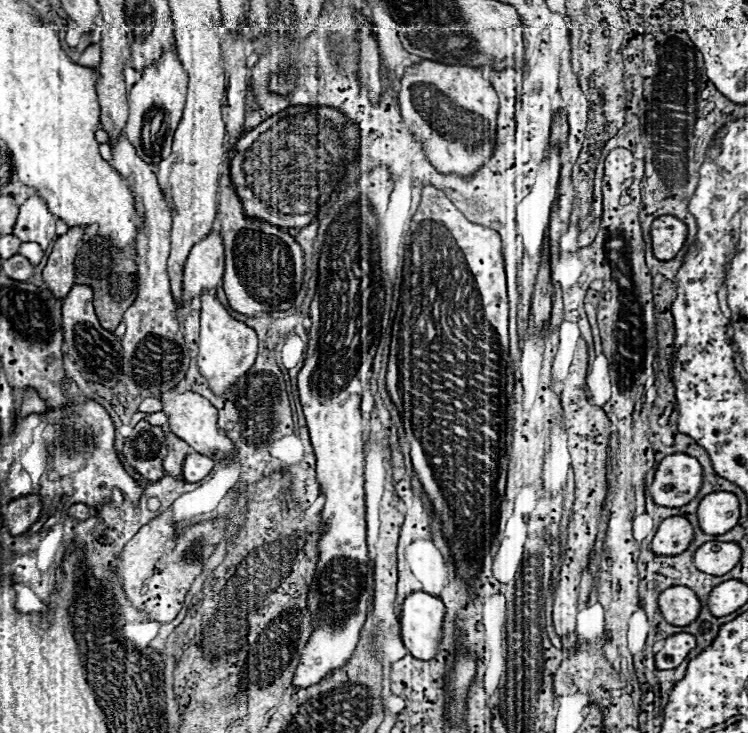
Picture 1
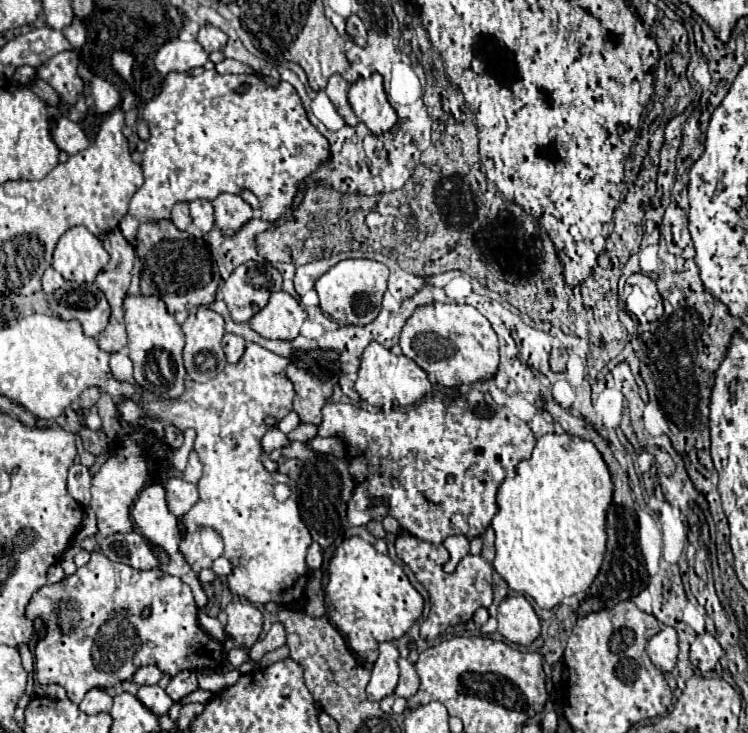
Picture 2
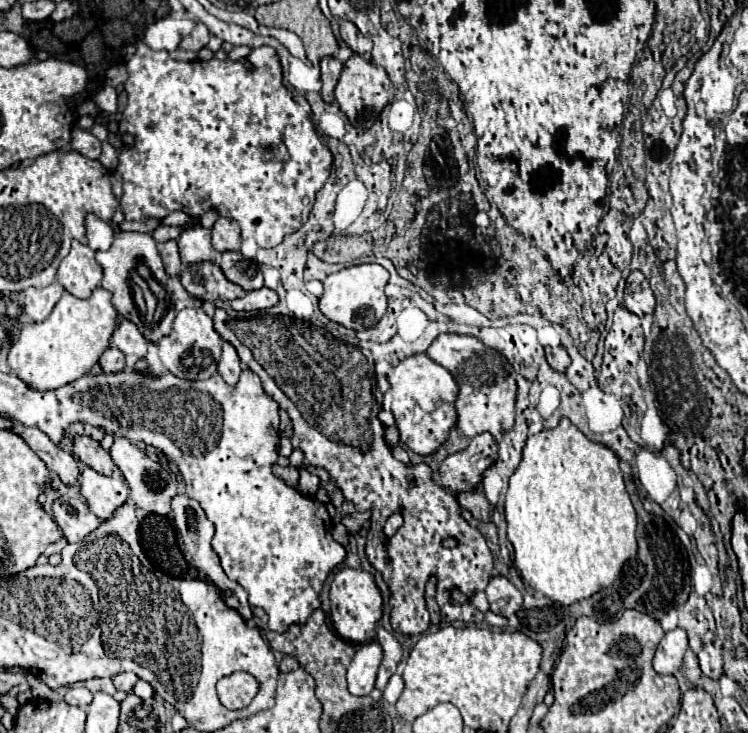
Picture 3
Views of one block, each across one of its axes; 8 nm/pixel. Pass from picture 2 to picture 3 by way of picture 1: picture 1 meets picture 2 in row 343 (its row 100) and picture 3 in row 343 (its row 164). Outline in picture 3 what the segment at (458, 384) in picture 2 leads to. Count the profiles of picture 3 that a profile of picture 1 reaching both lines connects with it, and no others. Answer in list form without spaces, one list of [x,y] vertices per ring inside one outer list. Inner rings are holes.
[[[442,334],[426,352],[432,360],[448,368],[458,384],[458,430],[464,436],[476,436],[480,432],[508,432],[514,428],[514,404],[516,404],[516,372],[508,360],[496,350],[484,346],[474,336]]]

